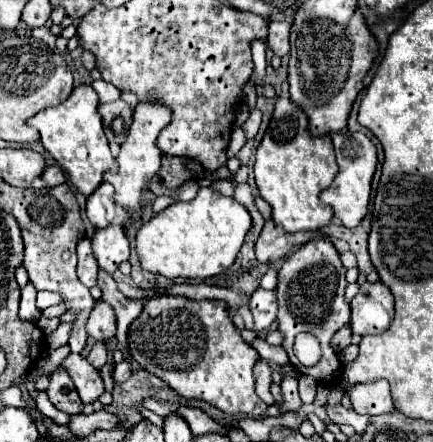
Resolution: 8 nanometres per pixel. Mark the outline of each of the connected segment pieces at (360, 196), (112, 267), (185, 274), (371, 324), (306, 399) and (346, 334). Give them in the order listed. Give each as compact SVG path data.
M334 133L332 135L332 145L336 151L336 161L338 161L338 175L334 177L332 185L320 193L320 199L334 209L334 215L342 221L344 227L356 227L370 203L370 183L376 171L376 147L364 133Z
M104 227L98 229L92 237L92 251L98 261L98 267L106 273L114 273L120 263L128 261L130 245L122 227Z
M200 187L192 201L174 203L140 227L136 235L136 253L142 267L150 273L204 281L224 273L236 261L250 225L252 219L244 205L210 187Z
M380 281L360 285L360 291L350 305L350 329L356 335L384 333L394 319L394 299L388 287L384 287Z
M300 377L300 399L302 399L302 403L312 403L312 399L316 397L316 385L318 383L314 383L314 379L310 379L310 377Z
M342 327L342 329L334 335L334 339L332 339L332 347L334 347L334 351L340 353L344 347L348 347L348 345L350 345L350 337L352 337L350 329L348 329L348 327Z

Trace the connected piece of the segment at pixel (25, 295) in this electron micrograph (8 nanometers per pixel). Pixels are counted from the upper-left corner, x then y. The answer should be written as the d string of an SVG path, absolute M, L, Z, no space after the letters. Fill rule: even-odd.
M28 283L22 289L22 299L20 299L20 319L22 321L30 321L30 323L38 323L38 309L36 309L36 291L34 285Z

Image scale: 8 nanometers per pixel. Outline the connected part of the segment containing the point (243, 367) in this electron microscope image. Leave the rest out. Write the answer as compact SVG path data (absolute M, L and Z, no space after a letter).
M154 297L144 305L142 315L128 329L128 349L132 359L152 375L166 381L184 399L200 399L228 415L262 415L268 405L254 391L254 365L260 359L258 353L240 337L228 315L224 301L190 301L186 297Z

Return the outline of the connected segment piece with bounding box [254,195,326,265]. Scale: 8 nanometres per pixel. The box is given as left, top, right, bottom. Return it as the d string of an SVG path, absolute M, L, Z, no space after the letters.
M258 195L258 199L254 199L256 201L256 207L260 209L260 213L262 213L262 217L266 219L266 223L264 223L264 229L262 229L262 233L260 233L260 237L258 237L258 241L256 241L256 245L254 245L254 249L256 249L256 259L258 259L258 263L262 263L262 265L272 265L272 263L276 263L278 259L282 259L284 255L288 255L290 251L292 251L292 247L300 247L304 241L308 241L308 239L316 239L316 237L326 237L326 235L322 235L320 231L316 231L316 233L300 233L300 235L286 235L286 231L278 231L276 227L274 227L274 223L272 223L272 219L270 219L270 205Z

